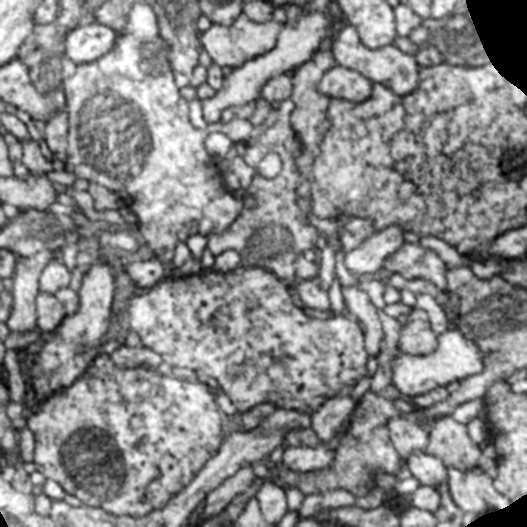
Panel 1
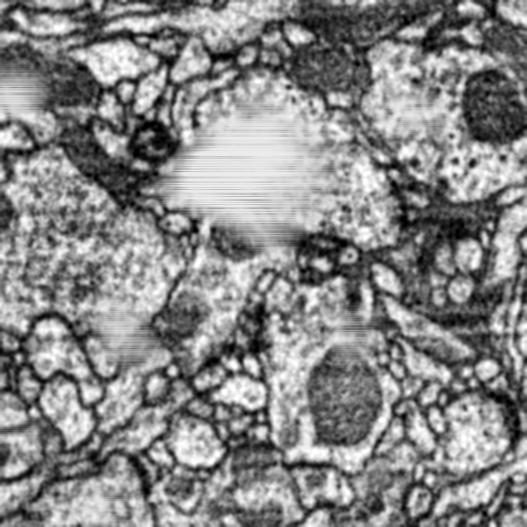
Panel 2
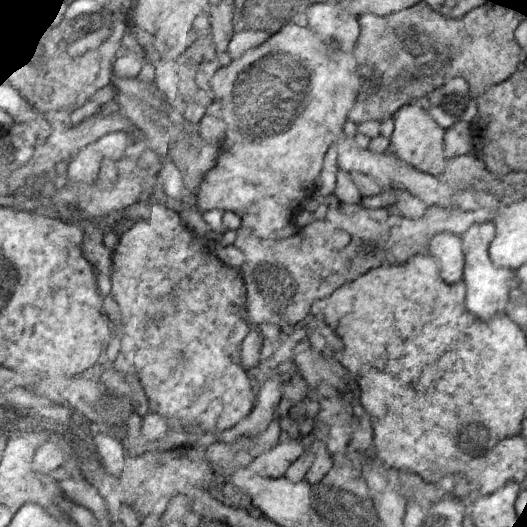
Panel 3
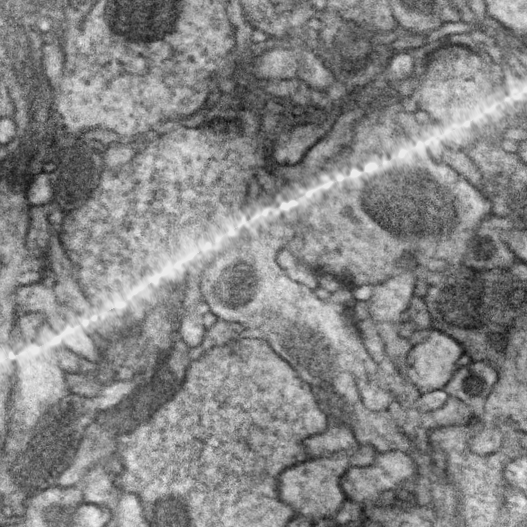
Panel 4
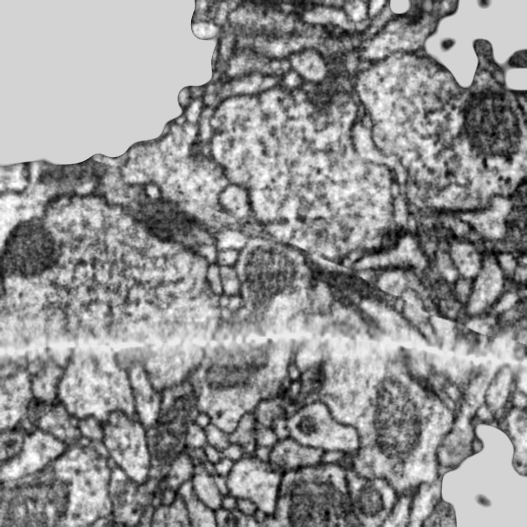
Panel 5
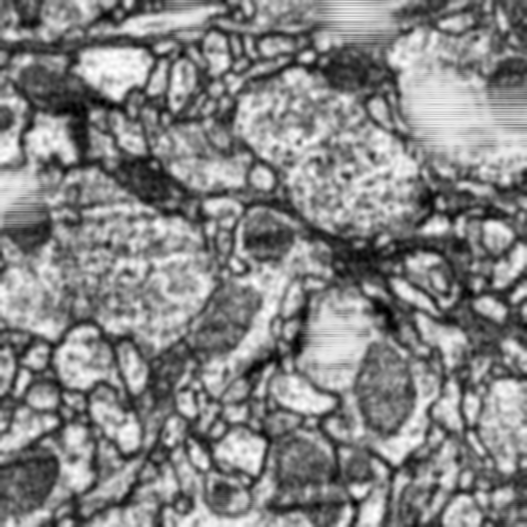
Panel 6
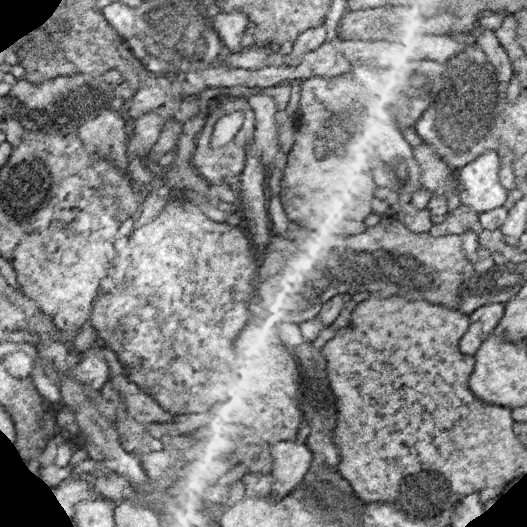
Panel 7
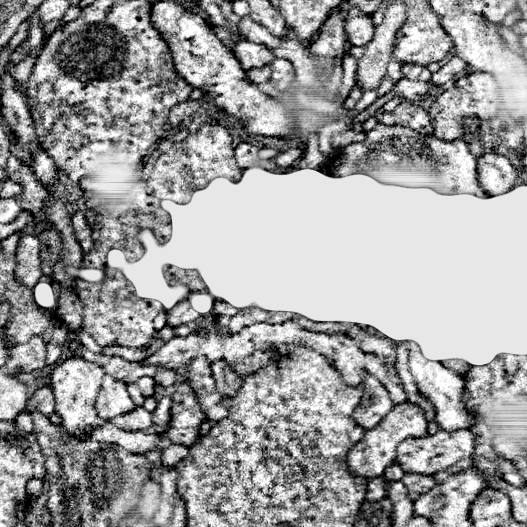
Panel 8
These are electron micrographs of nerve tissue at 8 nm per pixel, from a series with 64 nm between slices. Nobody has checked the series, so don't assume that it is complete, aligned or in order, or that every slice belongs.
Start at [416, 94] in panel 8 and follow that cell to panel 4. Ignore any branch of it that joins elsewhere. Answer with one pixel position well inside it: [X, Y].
[405, 120]

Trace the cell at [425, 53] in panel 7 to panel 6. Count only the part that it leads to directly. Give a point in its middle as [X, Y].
[372, 510]

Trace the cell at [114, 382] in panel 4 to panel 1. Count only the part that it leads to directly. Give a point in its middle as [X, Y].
[411, 261]

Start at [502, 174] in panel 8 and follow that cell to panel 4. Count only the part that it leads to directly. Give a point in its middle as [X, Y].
[489, 247]

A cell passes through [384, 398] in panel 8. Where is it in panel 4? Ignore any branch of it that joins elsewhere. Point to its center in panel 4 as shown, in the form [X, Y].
[336, 439]

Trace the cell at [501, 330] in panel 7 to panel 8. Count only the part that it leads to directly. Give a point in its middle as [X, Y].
[422, 455]

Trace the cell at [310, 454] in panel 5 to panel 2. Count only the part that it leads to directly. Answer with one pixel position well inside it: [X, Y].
[237, 425]

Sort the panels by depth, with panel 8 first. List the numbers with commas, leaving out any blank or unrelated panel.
8, 1, 3, 2, 4, 6, 5, 7

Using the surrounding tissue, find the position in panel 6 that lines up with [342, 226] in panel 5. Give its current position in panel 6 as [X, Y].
[369, 200]

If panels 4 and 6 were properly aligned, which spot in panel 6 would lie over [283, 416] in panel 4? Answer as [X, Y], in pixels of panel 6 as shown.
[151, 315]

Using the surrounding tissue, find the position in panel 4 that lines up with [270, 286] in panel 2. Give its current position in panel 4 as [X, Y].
[292, 259]

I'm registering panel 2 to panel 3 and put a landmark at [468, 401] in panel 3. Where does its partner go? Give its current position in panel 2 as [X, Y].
[14, 243]

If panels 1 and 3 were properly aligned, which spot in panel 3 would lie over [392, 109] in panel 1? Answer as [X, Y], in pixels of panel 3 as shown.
[451, 309]

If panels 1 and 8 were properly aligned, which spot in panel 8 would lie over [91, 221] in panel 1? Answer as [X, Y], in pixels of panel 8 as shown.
[320, 123]

